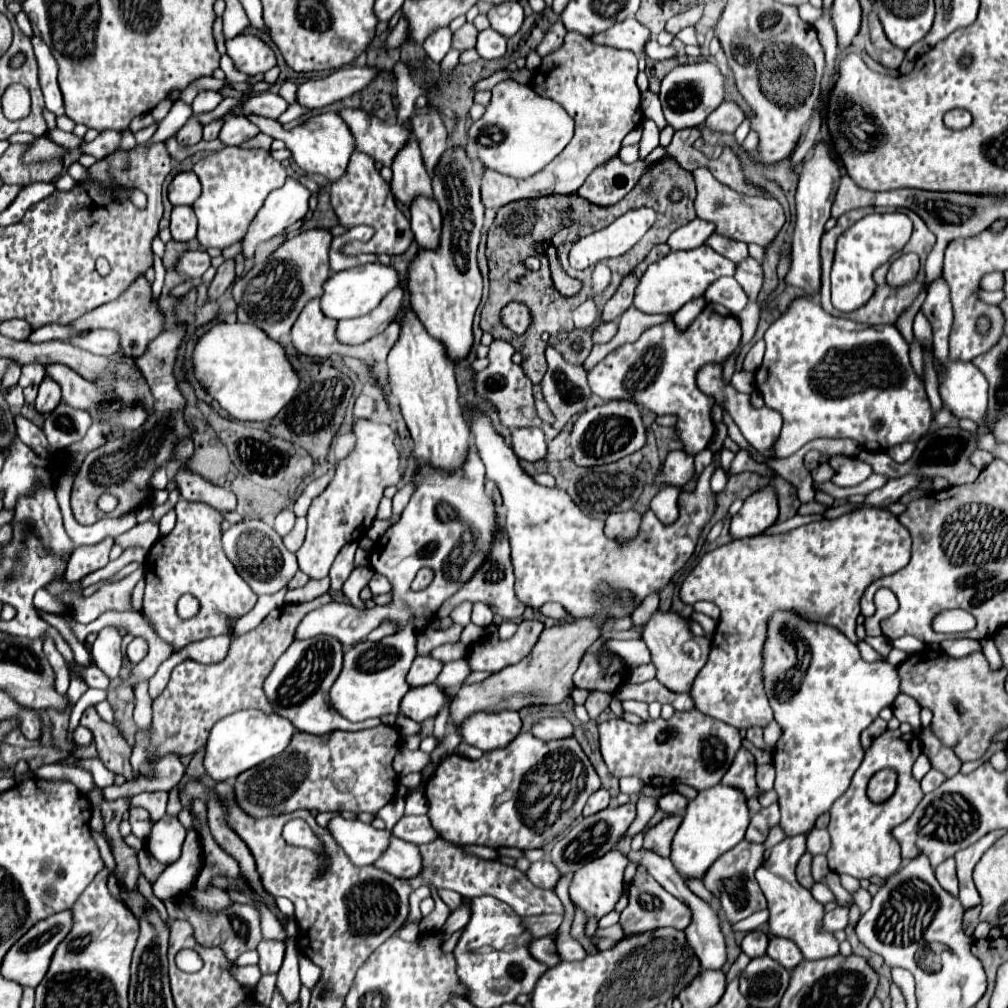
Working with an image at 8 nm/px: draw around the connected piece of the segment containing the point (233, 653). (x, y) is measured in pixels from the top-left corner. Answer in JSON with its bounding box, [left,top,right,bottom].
[130,594,330,774]

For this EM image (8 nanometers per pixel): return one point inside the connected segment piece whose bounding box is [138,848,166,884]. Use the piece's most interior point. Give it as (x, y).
(151, 869)

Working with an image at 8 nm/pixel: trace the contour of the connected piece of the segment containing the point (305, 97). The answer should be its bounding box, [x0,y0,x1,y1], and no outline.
[298,66,380,108]

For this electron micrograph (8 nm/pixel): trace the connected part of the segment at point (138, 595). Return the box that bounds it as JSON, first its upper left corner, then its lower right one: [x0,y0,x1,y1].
[131,579,145,610]

